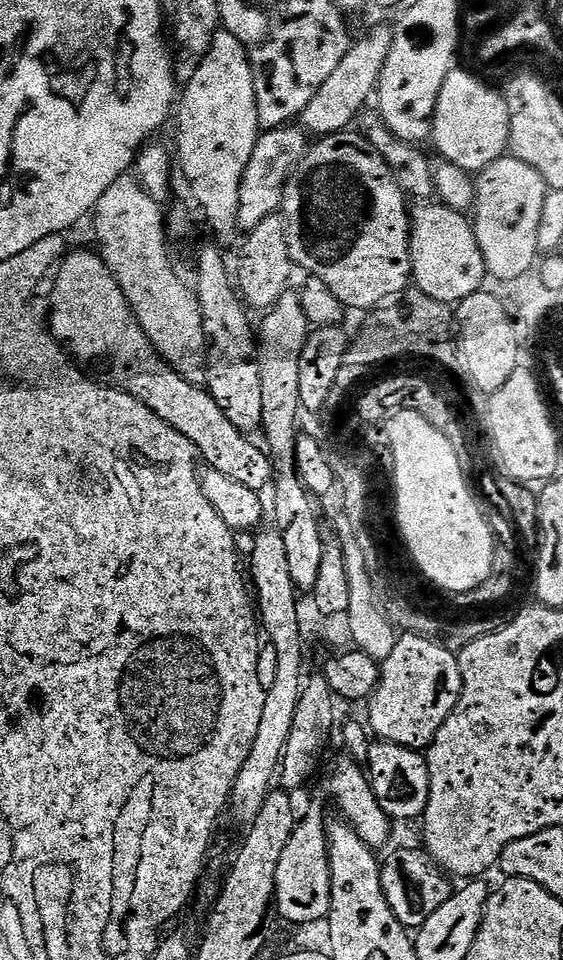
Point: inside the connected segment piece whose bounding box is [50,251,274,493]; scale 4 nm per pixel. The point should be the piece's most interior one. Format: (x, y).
(91, 318)

